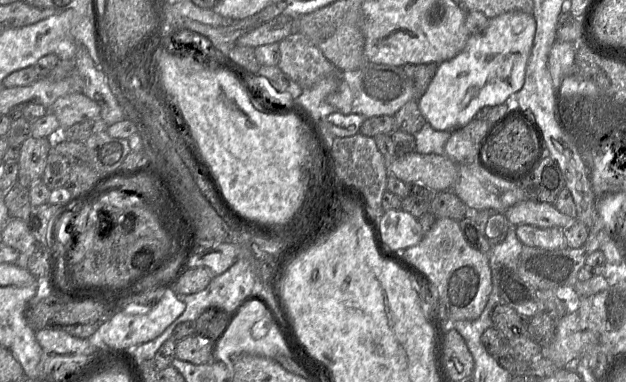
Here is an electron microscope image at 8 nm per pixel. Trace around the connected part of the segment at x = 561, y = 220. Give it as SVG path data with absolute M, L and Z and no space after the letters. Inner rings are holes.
M531 199L508 208L504 211L504 216L512 226L527 224L539 228L561 227L565 229L577 221L577 218L559 212L551 203Z

